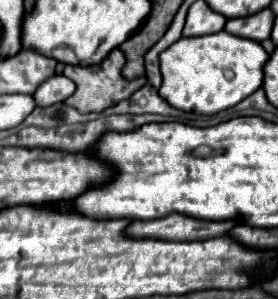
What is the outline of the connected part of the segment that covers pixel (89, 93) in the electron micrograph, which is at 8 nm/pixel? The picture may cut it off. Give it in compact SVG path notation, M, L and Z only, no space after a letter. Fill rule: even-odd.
M114 49L114 51L112 51L102 63L98 63L98 65L90 65L90 67L68 65L68 67L64 69L64 75L66 75L68 79L72 79L78 89L76 89L76 93L74 93L72 97L66 99L66 105L78 109L80 113L92 113L92 111L100 113L100 111L108 109L108 107L114 107L116 103L128 99L134 91L138 91L138 89L146 83L146 77L138 77L138 79L132 79L132 81L124 79L124 77L122 77L122 67L124 67L124 63L126 63L126 61L124 61L124 53L122 53L120 49Z

